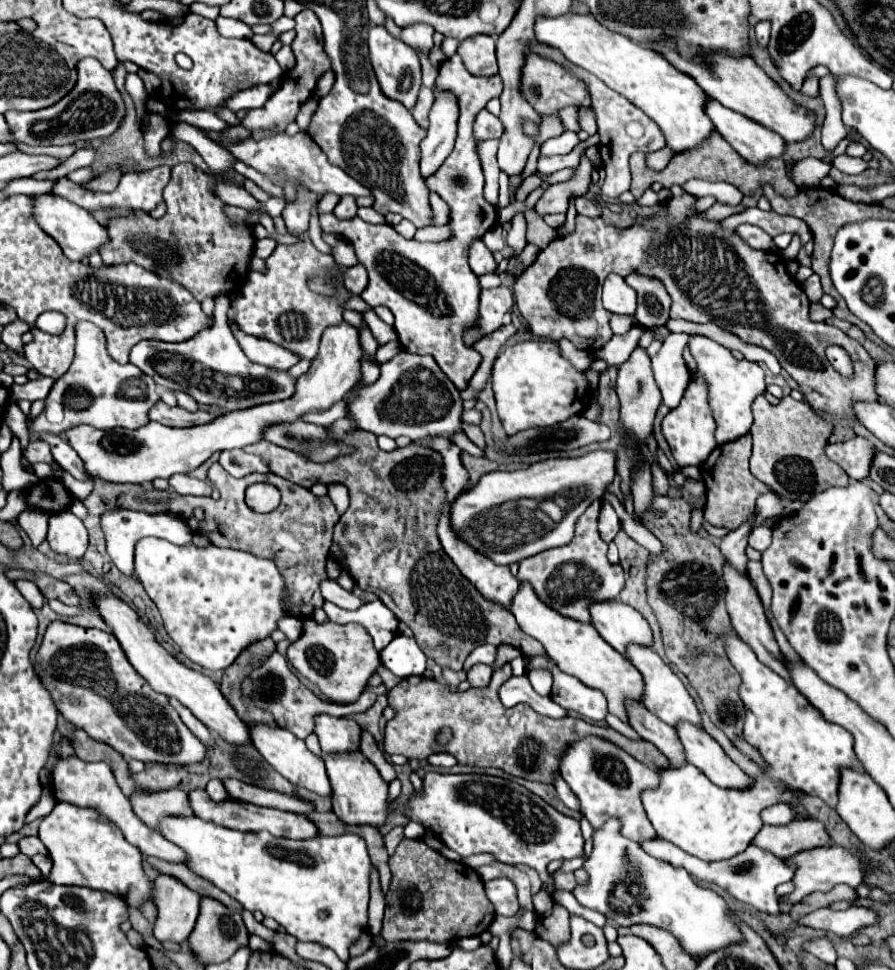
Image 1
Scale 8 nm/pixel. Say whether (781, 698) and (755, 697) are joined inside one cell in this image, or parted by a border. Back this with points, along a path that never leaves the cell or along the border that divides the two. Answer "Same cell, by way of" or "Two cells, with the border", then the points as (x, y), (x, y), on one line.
Same cell, by way of (768, 700)

